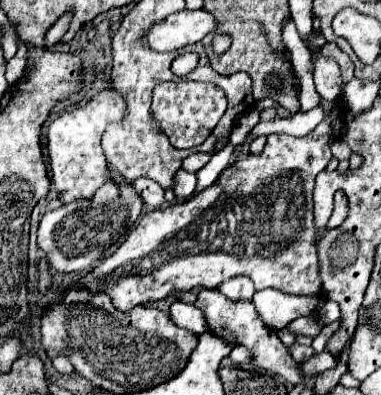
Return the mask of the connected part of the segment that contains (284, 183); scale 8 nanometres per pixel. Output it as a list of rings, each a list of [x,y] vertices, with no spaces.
[[[338,99],[338,105],[334,103],[328,103],[328,101],[320,101],[320,105],[326,109],[326,115],[328,119],[324,123],[320,123],[312,133],[308,133],[306,137],[292,137],[292,135],[284,135],[284,133],[278,133],[278,135],[268,135],[268,143],[264,147],[264,153],[262,155],[242,155],[230,169],[222,171],[222,175],[218,177],[218,181],[214,185],[210,185],[208,189],[200,191],[196,197],[188,199],[186,203],[174,203],[174,205],[168,205],[164,209],[156,209],[156,211],[150,211],[142,217],[142,221],[138,223],[136,229],[130,231],[130,235],[126,237],[126,241],[108,257],[104,259],[98,267],[90,269],[88,273],[84,273],[82,277],[78,277],[76,281],[70,283],[68,289],[88,289],[90,293],[106,293],[110,299],[112,299],[112,305],[118,309],[118,311],[128,311],[136,305],[146,305],[146,303],[152,303],[152,301],[160,301],[160,299],[166,299],[170,295],[174,295],[176,291],[190,291],[192,287],[204,287],[204,289],[216,289],[220,283],[224,283],[226,279],[232,279],[232,277],[238,277],[238,275],[248,275],[254,285],[256,285],[256,291],[262,291],[262,289],[278,289],[282,293],[292,293],[292,295],[314,295],[314,293],[320,293],[322,289],[322,283],[318,279],[318,251],[316,251],[316,243],[318,243],[318,229],[316,229],[316,223],[314,223],[314,205],[312,205],[312,189],[314,189],[314,179],[320,171],[326,169],[328,161],[332,159],[332,153],[330,153],[330,141],[336,139],[342,131],[342,99]]]

